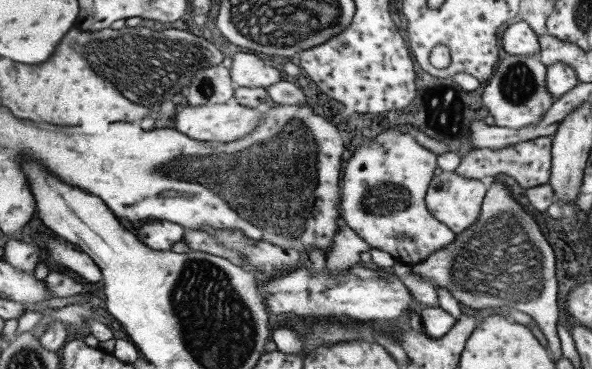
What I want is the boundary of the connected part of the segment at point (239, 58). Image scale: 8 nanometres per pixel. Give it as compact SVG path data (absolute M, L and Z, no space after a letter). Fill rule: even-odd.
M235 53L230 68L233 83L239 87L267 88L282 80L279 68L251 53Z

